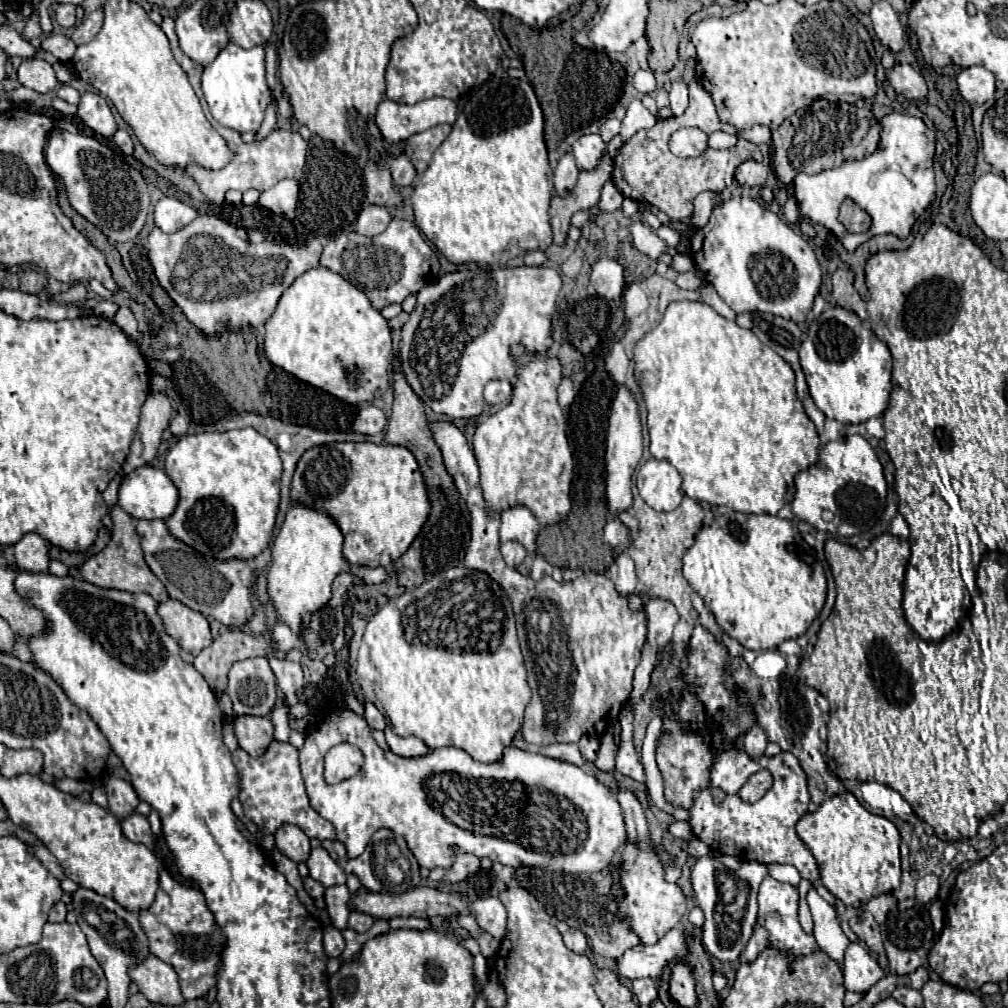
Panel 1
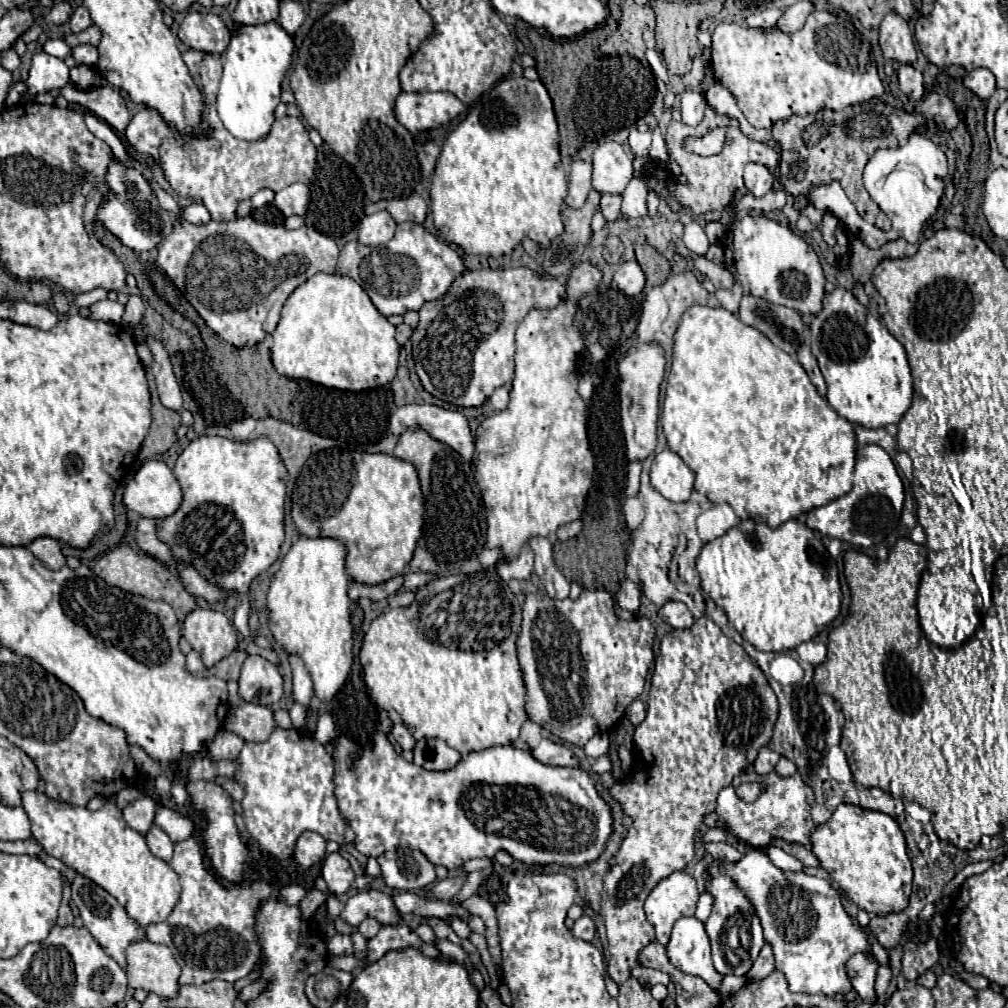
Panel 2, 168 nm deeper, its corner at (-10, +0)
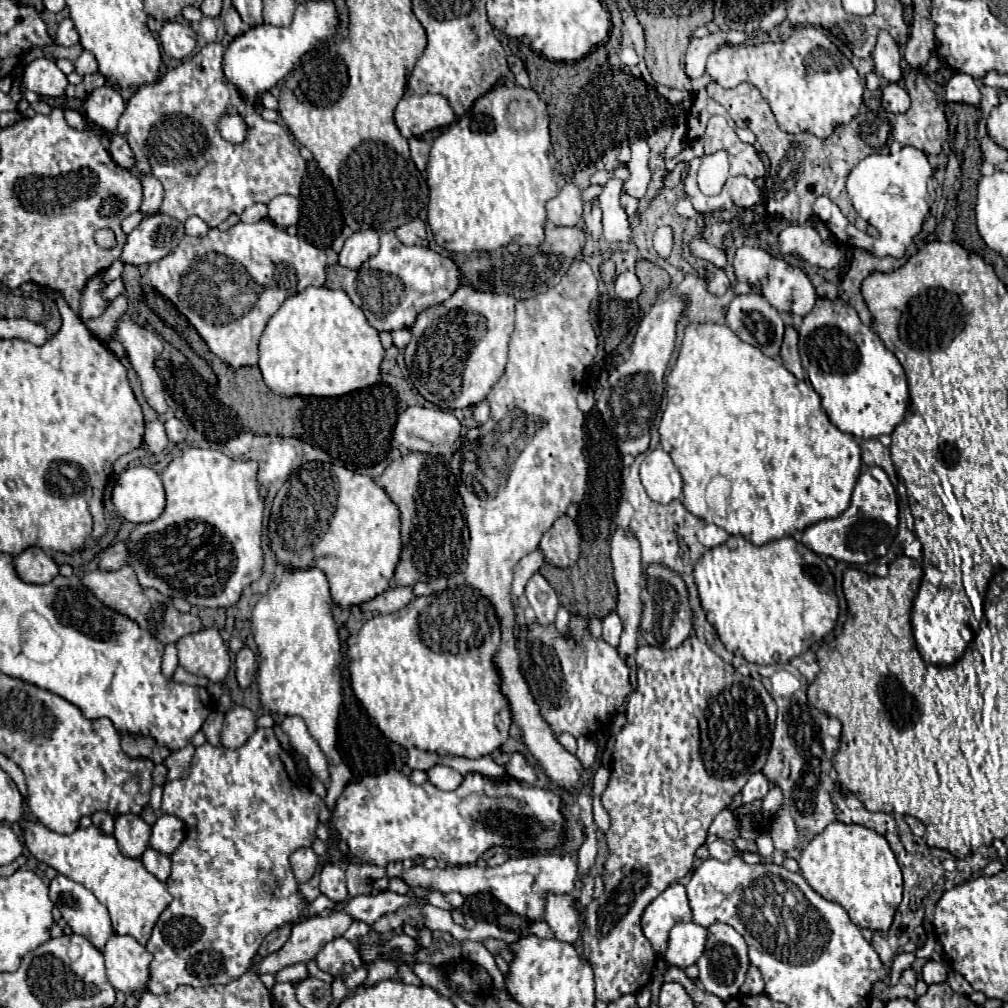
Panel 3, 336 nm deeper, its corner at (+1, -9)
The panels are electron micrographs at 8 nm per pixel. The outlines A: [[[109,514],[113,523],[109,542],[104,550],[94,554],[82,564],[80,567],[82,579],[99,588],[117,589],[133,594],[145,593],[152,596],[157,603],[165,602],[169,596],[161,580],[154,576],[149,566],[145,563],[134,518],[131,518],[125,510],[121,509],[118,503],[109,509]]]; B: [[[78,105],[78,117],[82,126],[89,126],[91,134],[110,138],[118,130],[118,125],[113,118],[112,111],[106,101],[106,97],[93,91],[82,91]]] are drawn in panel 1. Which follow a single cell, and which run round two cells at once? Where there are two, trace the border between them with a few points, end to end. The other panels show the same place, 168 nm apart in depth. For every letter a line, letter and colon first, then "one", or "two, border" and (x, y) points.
A: one
B: one

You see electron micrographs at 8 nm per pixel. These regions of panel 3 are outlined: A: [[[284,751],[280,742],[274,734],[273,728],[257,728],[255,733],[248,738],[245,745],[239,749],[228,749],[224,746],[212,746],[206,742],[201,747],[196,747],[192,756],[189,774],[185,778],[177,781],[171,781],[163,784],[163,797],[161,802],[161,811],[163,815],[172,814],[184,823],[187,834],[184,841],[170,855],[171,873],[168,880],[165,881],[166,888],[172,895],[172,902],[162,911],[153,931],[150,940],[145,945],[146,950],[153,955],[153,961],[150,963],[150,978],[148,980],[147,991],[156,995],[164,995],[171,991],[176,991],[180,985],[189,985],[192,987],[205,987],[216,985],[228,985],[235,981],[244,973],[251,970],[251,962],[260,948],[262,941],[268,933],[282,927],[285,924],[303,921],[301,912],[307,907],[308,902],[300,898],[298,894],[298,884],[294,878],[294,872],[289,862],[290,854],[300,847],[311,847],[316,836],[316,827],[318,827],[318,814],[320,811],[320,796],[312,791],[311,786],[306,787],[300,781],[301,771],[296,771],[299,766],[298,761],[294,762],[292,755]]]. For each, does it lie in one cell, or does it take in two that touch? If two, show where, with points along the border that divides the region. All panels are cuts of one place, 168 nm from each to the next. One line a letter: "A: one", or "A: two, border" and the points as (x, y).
A: one

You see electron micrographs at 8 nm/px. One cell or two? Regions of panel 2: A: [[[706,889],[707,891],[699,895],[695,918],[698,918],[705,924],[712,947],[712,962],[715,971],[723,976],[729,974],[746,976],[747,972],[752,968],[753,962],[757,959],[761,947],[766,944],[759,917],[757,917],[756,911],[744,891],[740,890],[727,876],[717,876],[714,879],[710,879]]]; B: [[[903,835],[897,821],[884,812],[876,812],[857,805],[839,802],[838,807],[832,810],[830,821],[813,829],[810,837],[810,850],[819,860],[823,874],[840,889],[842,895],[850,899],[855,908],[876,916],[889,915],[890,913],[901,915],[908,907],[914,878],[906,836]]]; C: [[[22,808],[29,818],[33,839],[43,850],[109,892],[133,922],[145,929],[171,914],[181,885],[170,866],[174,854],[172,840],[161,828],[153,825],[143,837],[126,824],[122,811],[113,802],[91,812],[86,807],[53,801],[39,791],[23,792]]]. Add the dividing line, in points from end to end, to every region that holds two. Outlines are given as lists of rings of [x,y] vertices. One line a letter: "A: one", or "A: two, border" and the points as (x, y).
A: two, border (707, 890), (713, 897), (713, 905), (708, 918), (704, 922)
B: one
C: two, border (144, 836), (148, 849), (160, 859), (169, 863)

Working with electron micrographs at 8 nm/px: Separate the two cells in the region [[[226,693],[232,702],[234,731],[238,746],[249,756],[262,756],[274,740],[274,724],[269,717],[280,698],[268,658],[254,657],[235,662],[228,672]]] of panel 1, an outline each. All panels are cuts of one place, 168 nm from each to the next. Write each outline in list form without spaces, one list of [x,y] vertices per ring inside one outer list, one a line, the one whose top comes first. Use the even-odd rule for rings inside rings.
[[[254,657],[235,662],[228,672],[226,693],[232,702],[233,717],[268,717],[280,698],[276,679],[268,658]]]
[[[258,716],[233,717],[238,746],[249,756],[262,756],[274,740],[274,724],[271,718]]]

